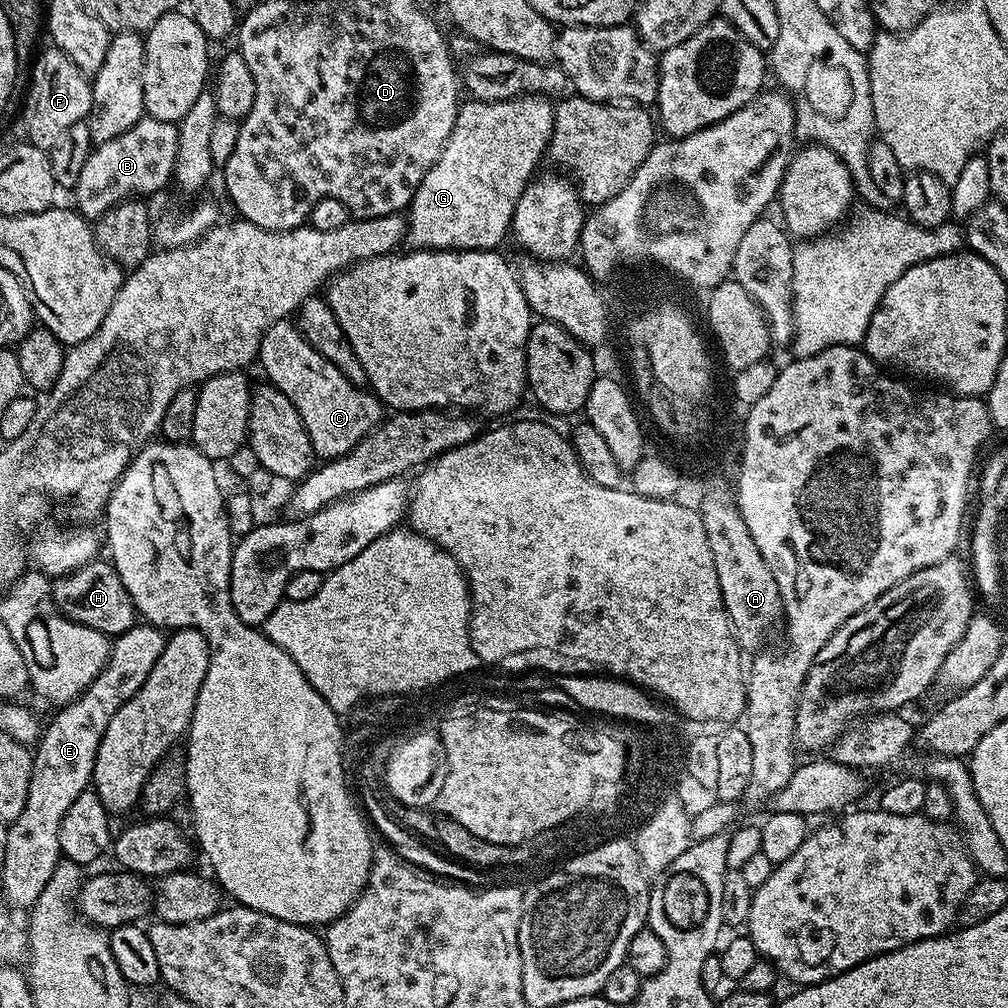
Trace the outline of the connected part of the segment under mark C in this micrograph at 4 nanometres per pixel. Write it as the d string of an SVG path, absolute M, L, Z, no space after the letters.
M291 319L277 320L262 334L258 364L268 375L265 376L267 383L282 390L282 394L294 402L310 436L312 451L321 461L333 460L354 450L354 446L385 419L385 405L371 391L350 383L334 362L322 358Z

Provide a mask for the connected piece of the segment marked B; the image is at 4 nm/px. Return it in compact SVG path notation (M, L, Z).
M151 118L139 120L126 134L118 134L118 138L110 138L110 142L97 144L85 158L81 174L74 187L76 194L75 207L85 218L99 218L106 210L129 198L148 198L151 192L164 188L172 180L172 171L176 165L178 154L178 127L170 122L158 122Z

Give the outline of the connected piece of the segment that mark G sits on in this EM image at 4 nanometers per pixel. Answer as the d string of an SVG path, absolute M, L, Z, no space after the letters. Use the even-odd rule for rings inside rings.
M517 96L515 100L499 100L498 102L469 99L467 103L459 105L452 133L442 150L442 154L436 159L434 166L426 174L426 178L422 178L418 190L412 195L411 204L406 209L406 219L408 222L406 240L407 243L412 243L409 245L413 249L439 250L441 252L490 252L499 249L501 247L499 244L503 242L504 236L506 240L506 237L509 235L514 206L518 206L518 198L522 198L522 190L526 190L526 186L533 179L534 173L537 171L537 169L535 170L536 163L540 159L542 161L545 159L548 143L552 137L554 118L556 117L554 104L551 99L543 96Z

